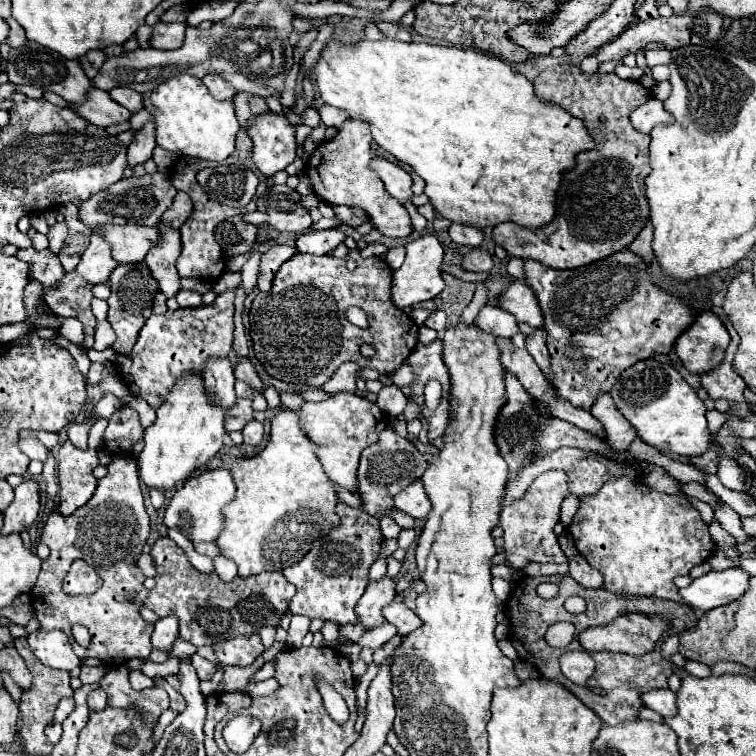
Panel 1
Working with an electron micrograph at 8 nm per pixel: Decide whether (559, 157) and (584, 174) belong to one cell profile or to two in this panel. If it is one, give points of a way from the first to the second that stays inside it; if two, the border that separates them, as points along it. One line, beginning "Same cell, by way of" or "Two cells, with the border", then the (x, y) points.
Two cells, with the border (557, 204), (557, 195), (564, 174), (576, 168), (579, 153), (595, 148), (596, 141), (591, 137), (586, 128)

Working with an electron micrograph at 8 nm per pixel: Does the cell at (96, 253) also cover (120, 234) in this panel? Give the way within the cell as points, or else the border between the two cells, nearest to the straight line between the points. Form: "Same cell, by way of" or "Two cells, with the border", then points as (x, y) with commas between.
Two cells, with the border (98, 226), (98, 232), (100, 232), (100, 234), (105, 238), (105, 241), (108, 241), (110, 243), (110, 248), (112, 248), (113, 259), (120, 264)

